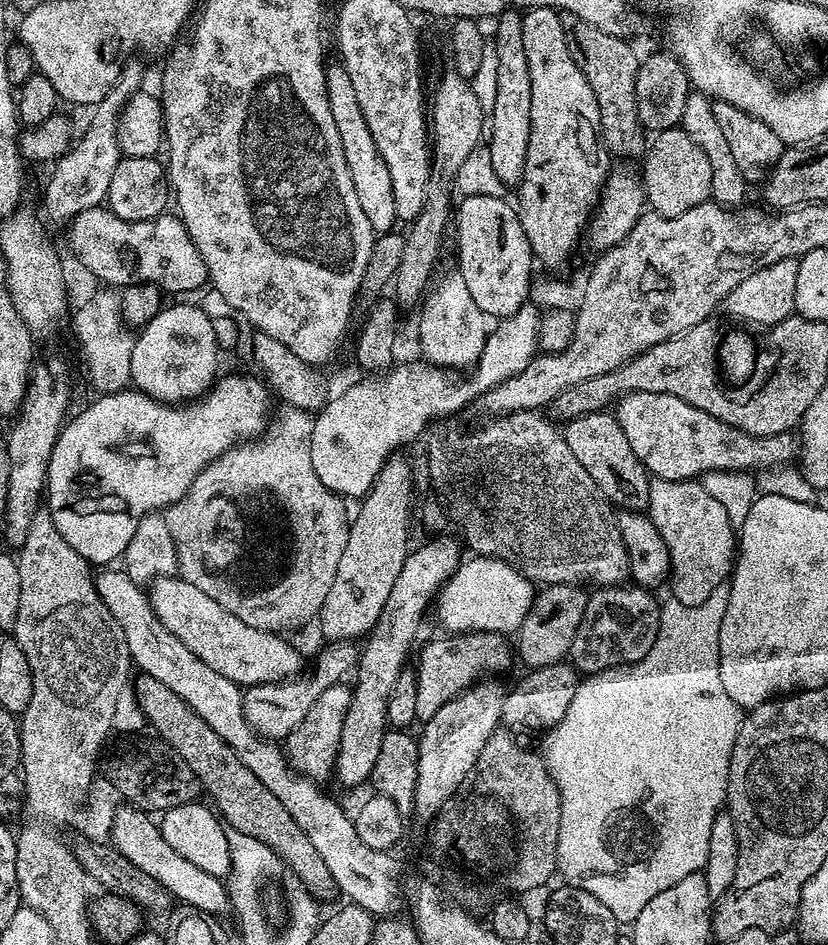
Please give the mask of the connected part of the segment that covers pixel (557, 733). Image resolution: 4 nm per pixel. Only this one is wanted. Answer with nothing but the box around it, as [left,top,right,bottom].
[542,582,742,926]

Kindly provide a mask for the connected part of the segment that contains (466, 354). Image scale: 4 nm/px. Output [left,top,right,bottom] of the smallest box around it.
[420,286,490,370]

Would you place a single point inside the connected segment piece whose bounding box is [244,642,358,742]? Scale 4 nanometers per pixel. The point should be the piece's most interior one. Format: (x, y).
(272, 710)

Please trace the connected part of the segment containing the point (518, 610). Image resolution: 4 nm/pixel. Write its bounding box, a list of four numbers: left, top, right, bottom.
[434,555,534,634]

